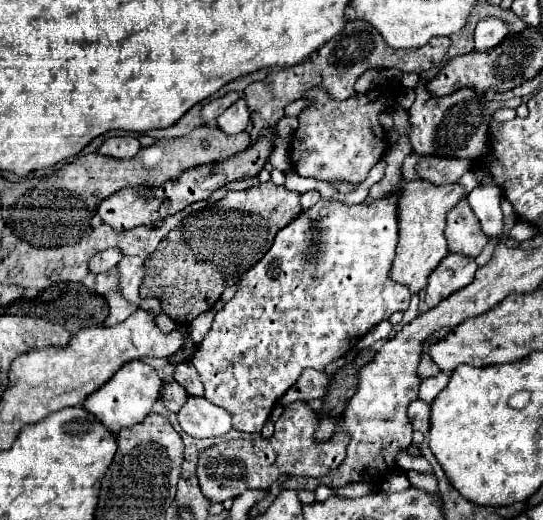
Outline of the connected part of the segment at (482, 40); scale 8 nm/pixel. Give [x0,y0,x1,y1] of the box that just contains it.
[475,17,511,51]

